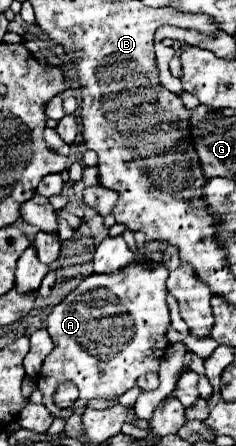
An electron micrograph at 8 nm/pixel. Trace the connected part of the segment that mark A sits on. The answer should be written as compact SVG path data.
M135 256L125 268L113 274L89 274L81 278L79 286L67 294L57 306L53 306L47 318L47 332L53 338L53 352L45 358L43 368L37 376L37 388L43 392L43 404L53 416L65 418L65 410L55 404L55 390L63 382L73 382L79 388L79 398L73 402L71 412L83 412L87 400L91 398L113 398L129 390L135 380L145 372L157 372L159 360L163 358L169 342L165 338L169 326L167 308L167 288L165 280L169 268L163 262L143 262Z

